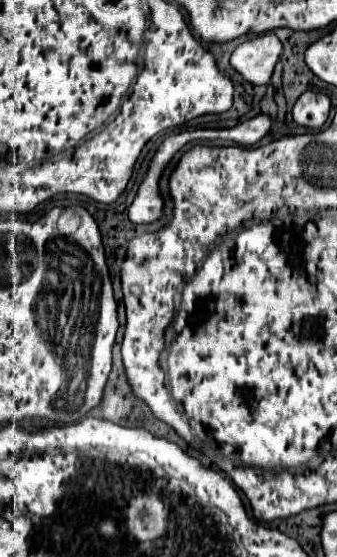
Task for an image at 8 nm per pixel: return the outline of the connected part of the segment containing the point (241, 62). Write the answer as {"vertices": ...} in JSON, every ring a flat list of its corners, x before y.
{"vertices":[[264,33,240,43,230,65,252,85,266,85,272,77,274,65,282,53,282,43,274,33]]}

